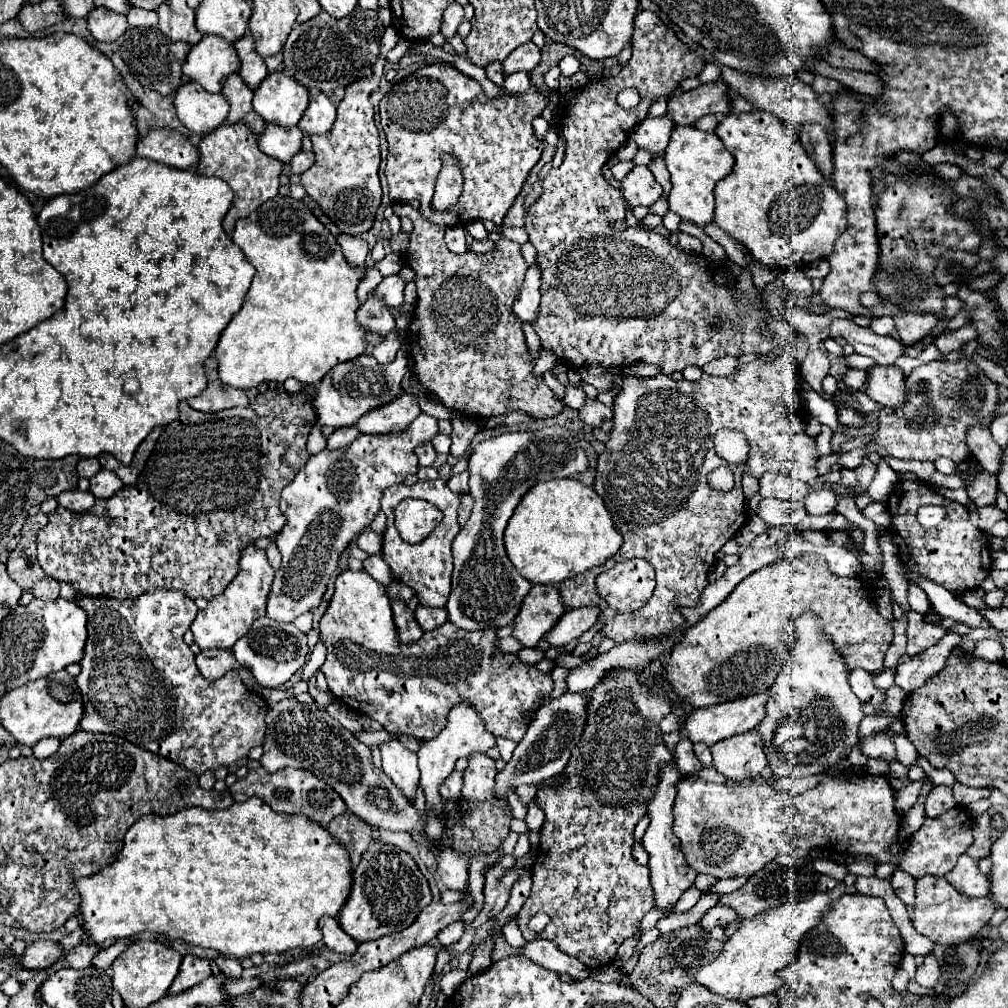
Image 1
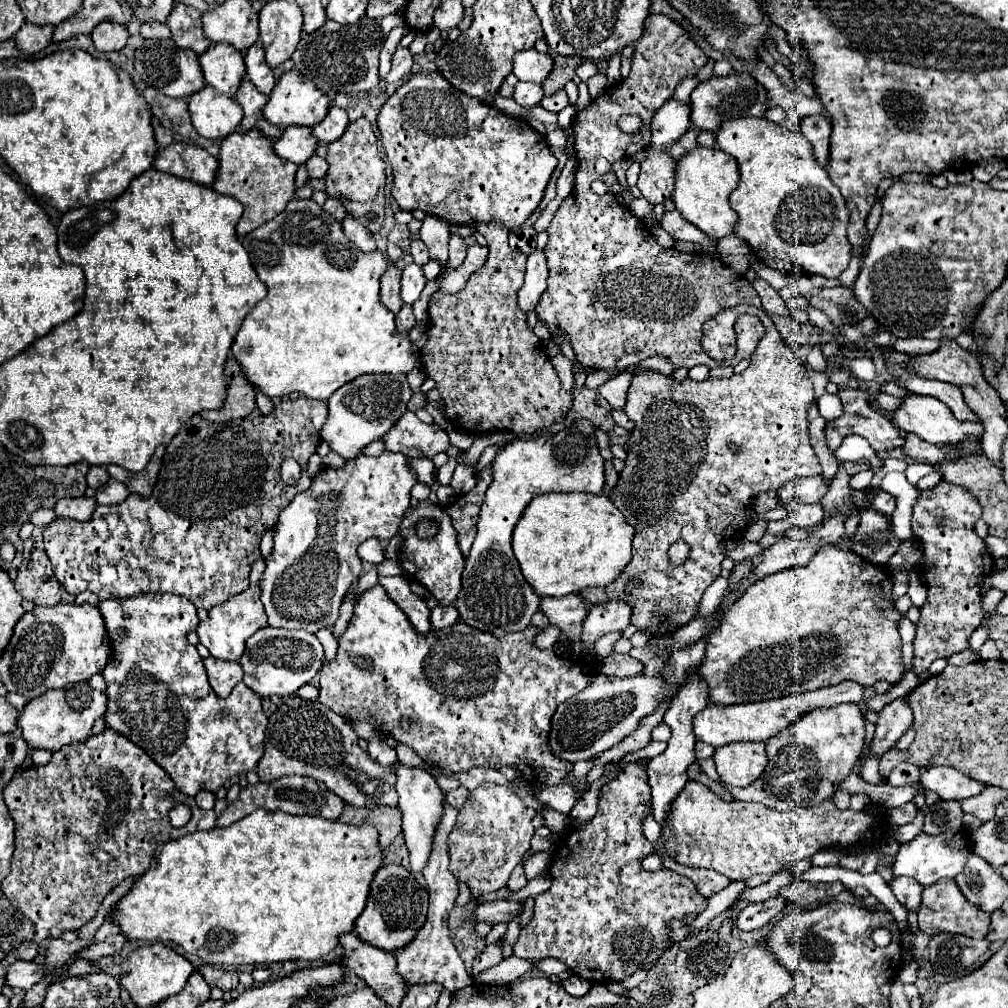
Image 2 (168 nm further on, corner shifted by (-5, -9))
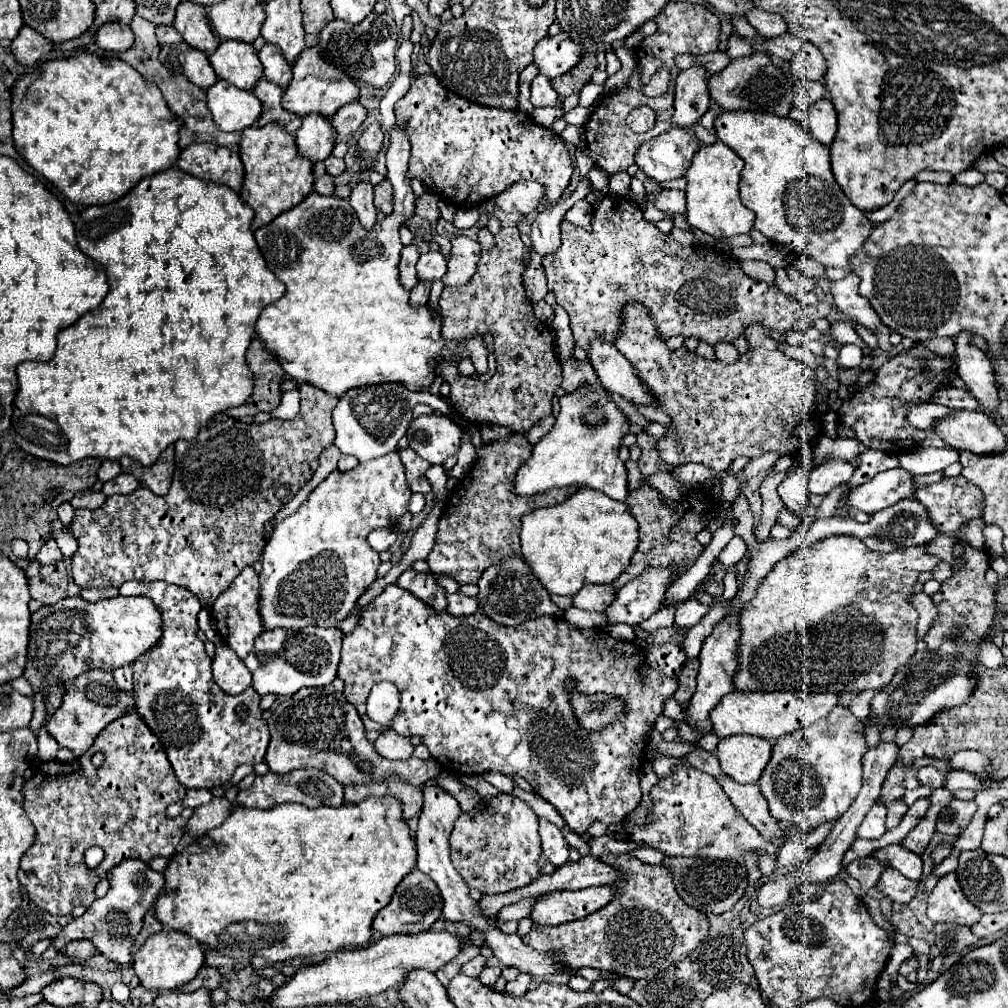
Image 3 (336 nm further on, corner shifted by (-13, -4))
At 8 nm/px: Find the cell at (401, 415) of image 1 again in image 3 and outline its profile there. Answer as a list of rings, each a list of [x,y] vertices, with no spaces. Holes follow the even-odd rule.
[[[422,415],[408,427],[410,447],[430,463],[444,463],[460,451],[462,429],[446,415]]]

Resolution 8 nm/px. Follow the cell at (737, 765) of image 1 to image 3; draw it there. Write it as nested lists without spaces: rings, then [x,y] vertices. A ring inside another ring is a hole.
[[[730,735],[720,739],[716,757],[722,771],[736,783],[756,783],[770,761],[770,741],[754,735]]]

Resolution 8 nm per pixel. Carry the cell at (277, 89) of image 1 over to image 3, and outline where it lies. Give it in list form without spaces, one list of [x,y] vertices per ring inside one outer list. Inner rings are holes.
[[[308,47],[300,53],[300,57],[296,59],[294,67],[292,67],[292,81],[284,91],[282,97],[282,107],[290,113],[296,115],[308,115],[308,113],[320,113],[322,117],[332,117],[342,105],[352,103],[358,99],[358,85],[356,81],[352,81],[352,77],[348,77],[342,69],[336,69],[334,65],[326,63],[320,57],[320,47]]]

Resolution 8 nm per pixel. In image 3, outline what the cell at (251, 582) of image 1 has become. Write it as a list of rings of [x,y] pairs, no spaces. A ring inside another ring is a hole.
[[[252,567],[242,569],[242,573],[236,577],[236,581],[232,581],[232,585],[212,605],[212,615],[216,619],[220,635],[232,647],[232,651],[236,651],[236,655],[240,659],[244,659],[252,651],[256,637],[264,631],[262,619],[260,619],[260,613],[258,613],[258,601],[260,601],[258,587],[260,585],[258,585],[256,571]]]

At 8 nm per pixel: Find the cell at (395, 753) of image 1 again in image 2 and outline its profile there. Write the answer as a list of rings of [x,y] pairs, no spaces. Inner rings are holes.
[[[400,762],[392,764],[394,768],[394,776],[398,780],[396,790],[400,796],[400,812],[402,812],[402,834],[406,838],[406,846],[410,852],[410,862],[412,862],[412,870],[422,870],[424,864],[428,862],[428,854],[432,848],[432,836],[434,836],[434,828],[442,816],[442,792],[440,786],[436,782],[436,778],[432,774],[428,774],[424,768],[416,768],[416,766],[404,766]]]

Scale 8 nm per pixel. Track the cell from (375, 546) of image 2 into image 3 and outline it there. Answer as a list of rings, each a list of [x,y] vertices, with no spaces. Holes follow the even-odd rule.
[[[374,529],[370,535],[368,535],[368,543],[374,551],[386,551],[394,545],[396,541],[396,529]]]

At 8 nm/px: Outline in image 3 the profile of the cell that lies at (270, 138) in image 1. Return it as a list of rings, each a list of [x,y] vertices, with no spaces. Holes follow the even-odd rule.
[[[312,113],[304,117],[304,123],[296,133],[296,143],[300,153],[310,161],[324,161],[332,155],[336,145],[336,131],[330,119]]]

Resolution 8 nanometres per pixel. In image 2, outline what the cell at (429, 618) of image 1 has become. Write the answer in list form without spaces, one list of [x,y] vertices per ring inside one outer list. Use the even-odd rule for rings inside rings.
[[[454,604],[450,606],[436,606],[430,614],[430,624],[434,630],[442,630],[446,626],[452,626],[458,620],[458,610]]]

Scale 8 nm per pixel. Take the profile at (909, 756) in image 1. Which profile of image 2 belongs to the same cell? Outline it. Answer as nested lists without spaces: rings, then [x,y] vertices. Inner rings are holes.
[[[942,766],[920,768],[920,784],[926,790],[934,790],[940,798],[950,798],[950,800],[978,796],[986,788],[986,784],[968,778],[958,770]]]

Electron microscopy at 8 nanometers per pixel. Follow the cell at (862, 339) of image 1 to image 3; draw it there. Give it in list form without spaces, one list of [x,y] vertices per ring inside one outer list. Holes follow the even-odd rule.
[[[960,333],[956,337],[956,365],[958,377],[980,401],[984,413],[992,415],[1000,403],[994,385],[994,367],[988,355],[974,345],[974,335]]]

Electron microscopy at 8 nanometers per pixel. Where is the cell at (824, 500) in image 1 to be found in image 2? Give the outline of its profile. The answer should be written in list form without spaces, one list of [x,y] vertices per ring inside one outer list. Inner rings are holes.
[[[796,500],[794,502],[782,502],[784,508],[788,508],[788,518],[780,520],[780,522],[768,522],[766,526],[766,532],[768,534],[774,534],[774,536],[780,536],[780,534],[786,534],[788,530],[792,528],[814,528],[818,526],[820,522],[824,522],[826,518],[826,510],[822,504],[802,504]]]

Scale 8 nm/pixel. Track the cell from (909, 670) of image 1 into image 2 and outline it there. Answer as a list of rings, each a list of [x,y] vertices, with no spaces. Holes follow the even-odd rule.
[[[900,696],[884,706],[884,710],[880,710],[870,754],[884,754],[908,730],[908,726],[912,726],[912,710],[908,710],[904,698],[906,696]]]

